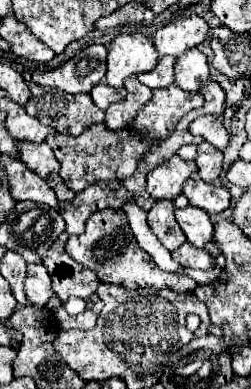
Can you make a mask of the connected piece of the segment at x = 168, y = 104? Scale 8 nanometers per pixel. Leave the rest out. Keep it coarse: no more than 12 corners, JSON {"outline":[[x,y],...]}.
{"outline":[[176,84],[154,90],[132,126],[156,142],[172,134],[200,92]]}

